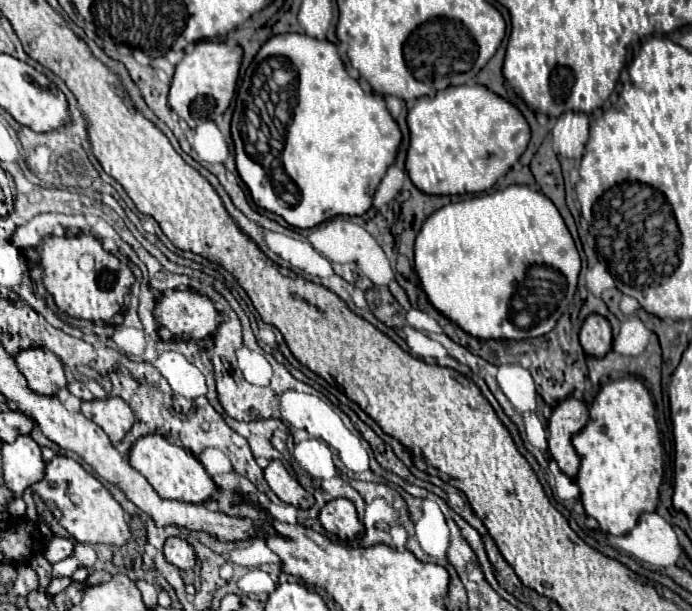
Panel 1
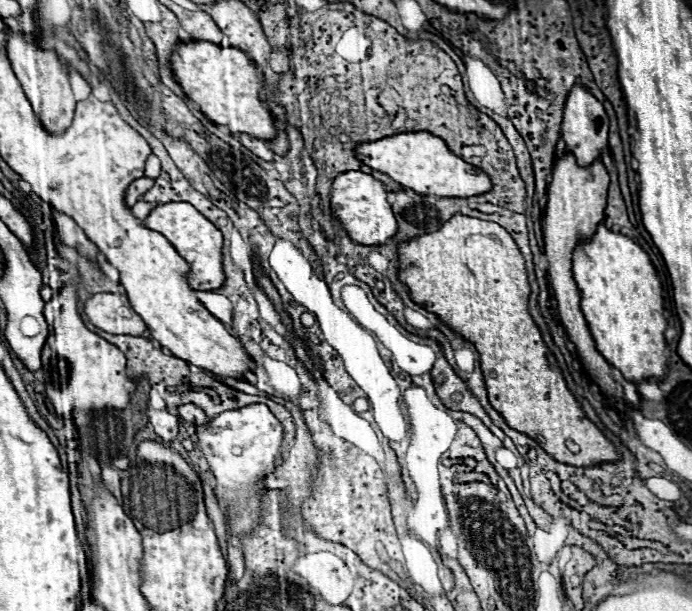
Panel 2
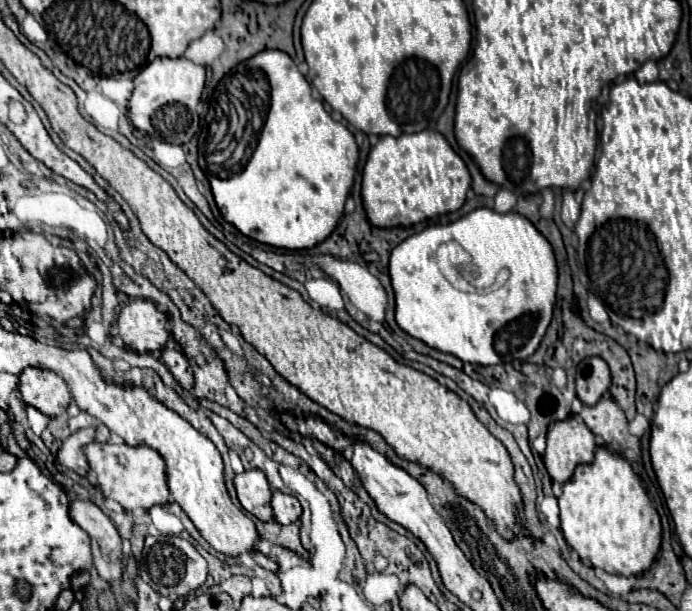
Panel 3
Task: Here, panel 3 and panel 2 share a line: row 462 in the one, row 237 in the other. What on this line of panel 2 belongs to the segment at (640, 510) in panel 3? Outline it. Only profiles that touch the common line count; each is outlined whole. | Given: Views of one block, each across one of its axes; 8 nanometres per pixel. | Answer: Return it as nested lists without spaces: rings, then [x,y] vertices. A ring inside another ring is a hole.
[[[602,222],[596,234],[580,240],[574,250],[574,280],[598,352],[616,366],[628,382],[662,378],[666,372],[662,282],[648,254],[632,238],[622,232],[612,232]]]

